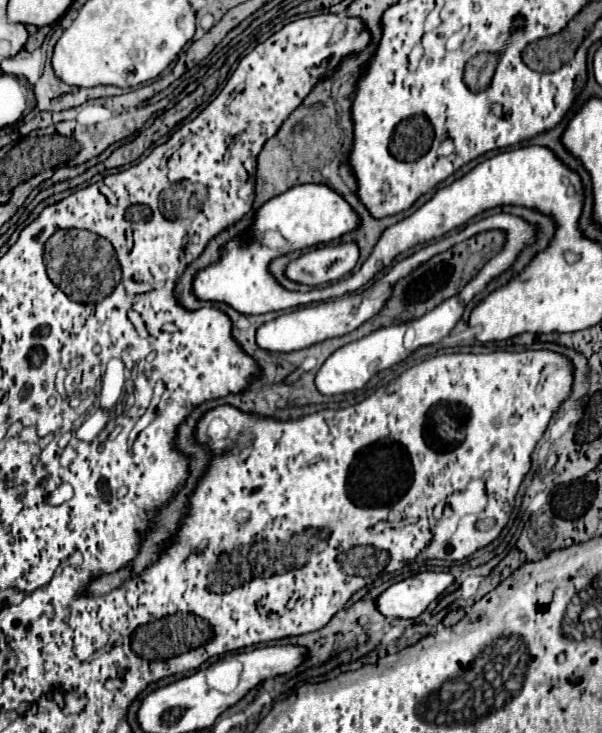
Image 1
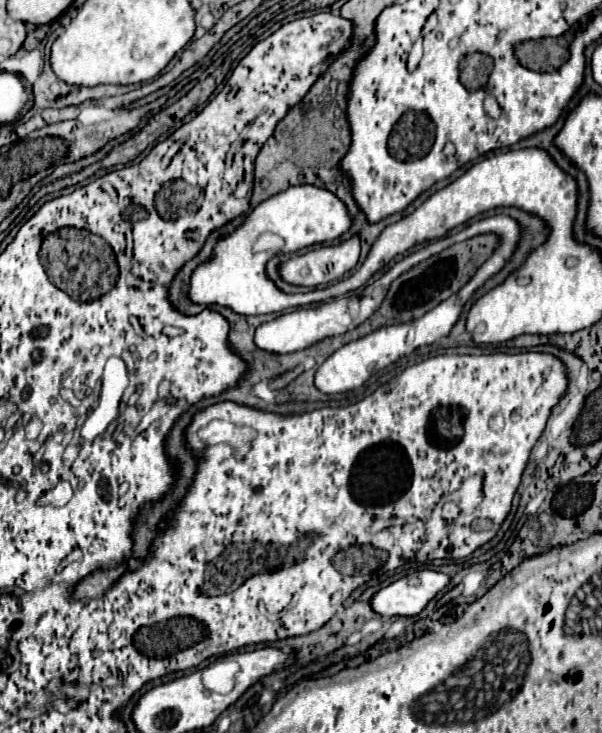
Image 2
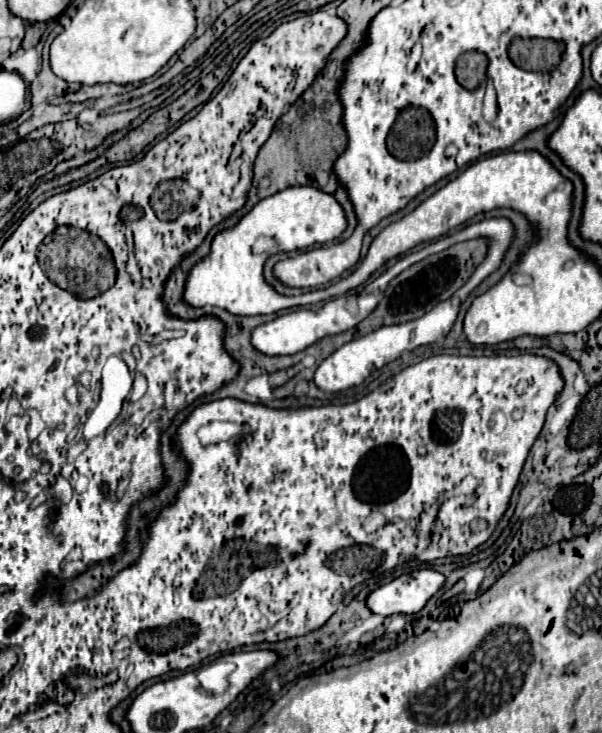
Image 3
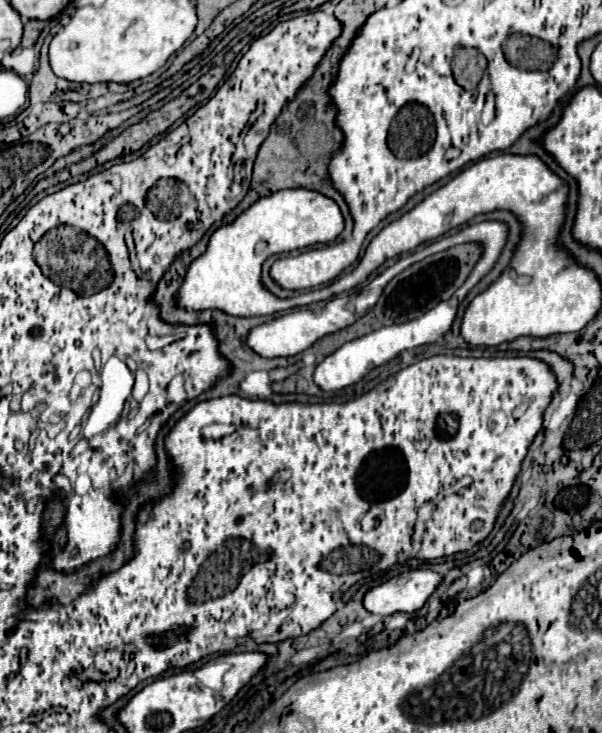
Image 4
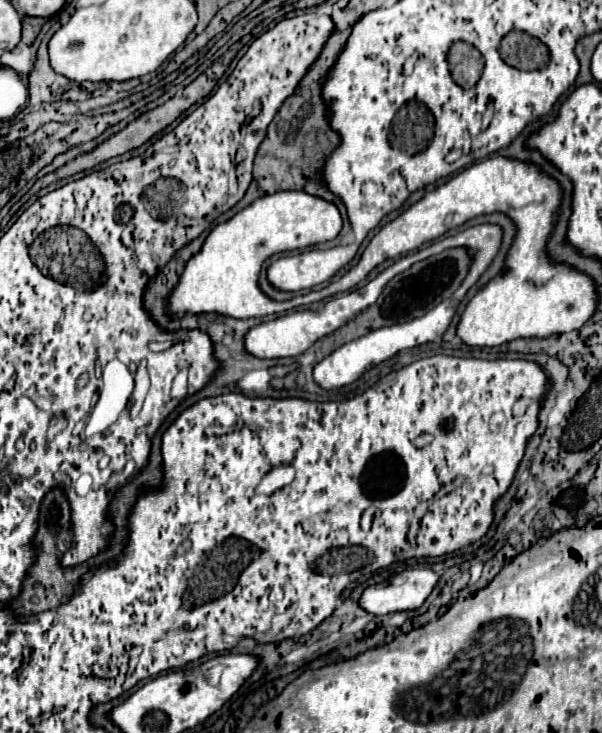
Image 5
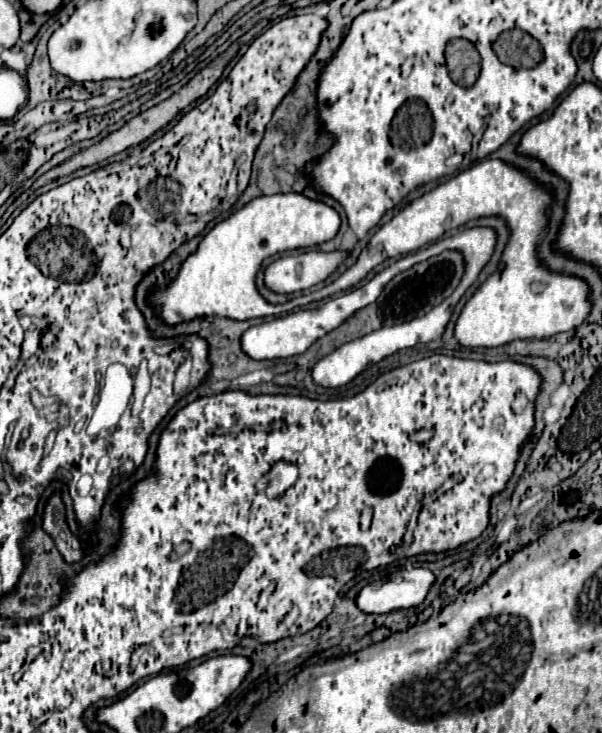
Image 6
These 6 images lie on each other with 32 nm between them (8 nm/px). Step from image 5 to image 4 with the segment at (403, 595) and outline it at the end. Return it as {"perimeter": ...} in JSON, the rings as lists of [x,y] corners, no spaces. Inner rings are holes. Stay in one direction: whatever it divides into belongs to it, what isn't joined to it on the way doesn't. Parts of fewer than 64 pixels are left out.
{"perimeter":[[[416,568],[402,572],[388,582],[370,588],[364,594],[364,608],[378,616],[394,612],[416,612],[424,606],[428,596],[436,590],[442,576],[430,568]]]}

